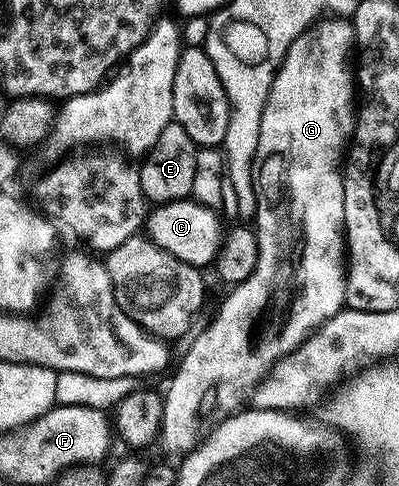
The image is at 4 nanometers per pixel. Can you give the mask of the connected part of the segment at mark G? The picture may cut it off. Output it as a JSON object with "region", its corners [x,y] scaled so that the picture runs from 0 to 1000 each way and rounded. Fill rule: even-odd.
{"region":[[[810,35],[787,47],[777,60],[764,62],[739,86],[722,99],[692,156],[682,165],[682,181],[672,189],[672,206],[662,214],[662,239],[652,239],[652,288],[642,296],[637,315],[637,383],[647,391],[647,438],[642,442],[642,479],[647,486],[647,533],[642,551],[622,576],[594,582],[586,597],[549,630],[536,646],[536,656],[519,667],[516,679],[494,681],[486,687],[481,708],[454,730],[446,745],[446,763],[426,786],[426,796],[411,802],[406,829],[406,889],[401,895],[401,920],[416,934],[446,934],[464,938],[486,920],[519,901],[569,856],[594,852],[609,842],[614,823],[629,809],[632,796],[689,753],[704,737],[722,733],[754,708],[774,687],[802,667],[812,667],[842,642],[852,642],[867,630],[867,560],[872,553],[872,525],[867,521],[867,463],[862,461],[862,379],[857,377],[857,350],[862,311],[880,290],[892,249],[892,144],[882,134],[882,113],[890,109],[887,49],[875,35],[827,37]]]}

